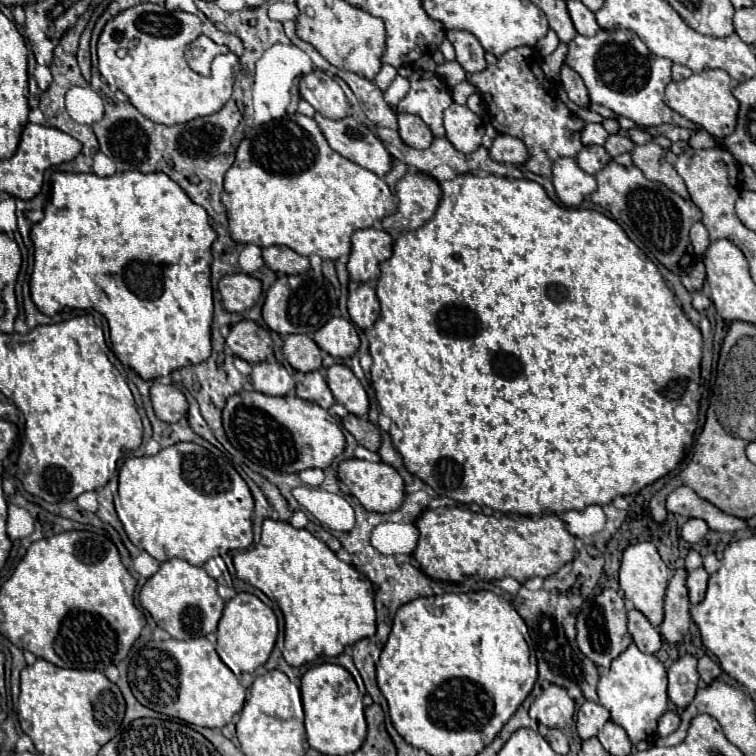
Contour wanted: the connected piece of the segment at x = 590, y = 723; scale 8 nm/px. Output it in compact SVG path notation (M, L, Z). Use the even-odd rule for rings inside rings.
M583 702L579 712L577 712L577 734L581 736L581 740L587 740L591 736L595 736L605 722L609 720L609 710L603 708L597 702Z

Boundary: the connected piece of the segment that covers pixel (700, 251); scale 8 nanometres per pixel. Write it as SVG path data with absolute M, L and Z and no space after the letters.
M695 222L693 228L691 228L691 244L693 244L694 253L698 258L702 258L705 255L705 250L711 244L709 232L701 222Z

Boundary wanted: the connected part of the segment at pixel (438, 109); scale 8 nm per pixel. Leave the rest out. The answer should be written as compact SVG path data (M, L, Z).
M417 70L409 76L411 90L397 104L397 112L409 112L419 116L433 132L435 138L445 136L443 128L443 110L453 102L447 86L435 72Z

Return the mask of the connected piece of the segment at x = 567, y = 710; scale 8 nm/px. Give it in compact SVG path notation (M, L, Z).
M551 684L539 698L535 698L535 702L531 704L531 708L529 708L529 716L533 718L533 712L535 712L535 718L537 718L537 722L541 722L541 724L545 724L547 728L567 728L567 726L571 726L574 723L574 715L575 715L575 702L567 696L567 692L561 688L561 686L555 686L555 684Z

